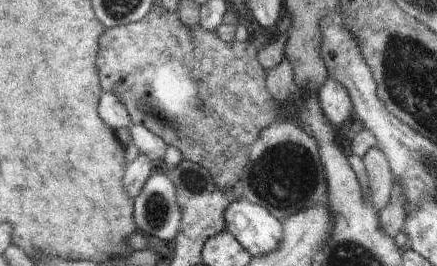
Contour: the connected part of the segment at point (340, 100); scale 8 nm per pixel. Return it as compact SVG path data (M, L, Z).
M328 79L317 91L320 107L326 115L326 119L336 128L344 124L352 117L352 103L346 93L346 89L336 83L334 79Z

